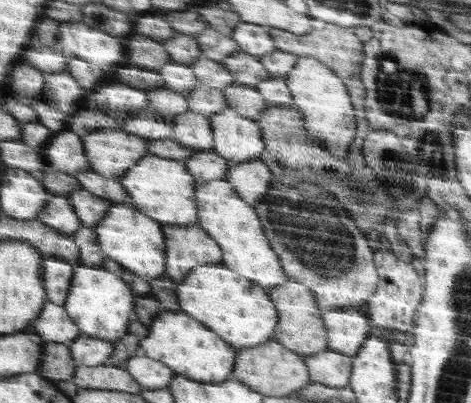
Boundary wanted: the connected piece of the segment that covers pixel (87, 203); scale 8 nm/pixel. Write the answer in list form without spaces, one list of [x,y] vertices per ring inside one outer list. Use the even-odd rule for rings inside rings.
[[[85,188],[75,191],[69,197],[75,205],[78,217],[83,220],[83,225],[90,228],[97,228],[116,204]]]

